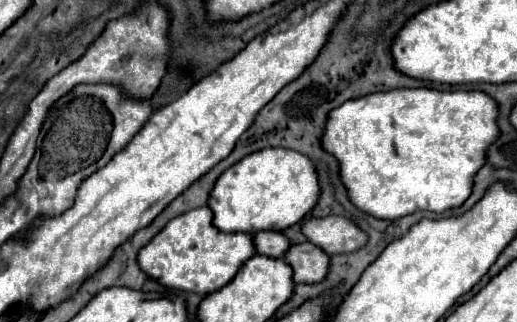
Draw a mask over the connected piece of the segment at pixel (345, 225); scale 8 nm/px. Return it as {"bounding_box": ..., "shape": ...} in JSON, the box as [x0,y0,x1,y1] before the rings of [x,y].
{"bounding_box":[302,215,368,255],"shape":[[[330,215],[322,219],[312,217],[304,223],[302,233],[328,255],[354,253],[368,241],[368,233],[342,215]]]}

